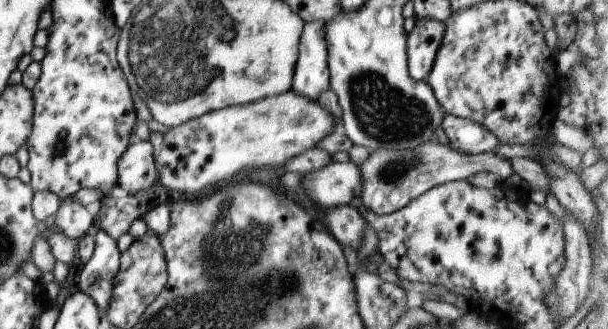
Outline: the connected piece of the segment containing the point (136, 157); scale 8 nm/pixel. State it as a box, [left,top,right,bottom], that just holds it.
[117,141,155,196]

